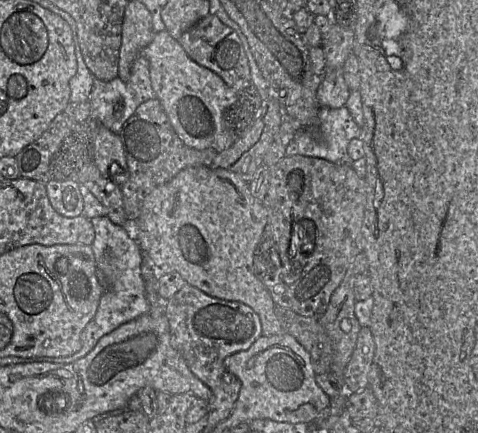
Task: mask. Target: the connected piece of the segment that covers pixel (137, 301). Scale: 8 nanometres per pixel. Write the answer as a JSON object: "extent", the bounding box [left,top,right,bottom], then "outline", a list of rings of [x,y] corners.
{"extent":[32,215,151,363],"outline":[[[107,215],[91,219],[95,230],[95,239],[91,244],[97,269],[103,271],[107,279],[107,290],[104,290],[94,318],[87,324],[81,333],[81,349],[68,357],[32,358],[36,361],[53,363],[72,363],[91,352],[99,340],[119,328],[121,325],[133,321],[144,314],[151,312],[151,304],[146,295],[145,282],[142,277],[142,263],[144,254],[136,240],[134,230],[127,231],[122,226],[114,224]]]}

